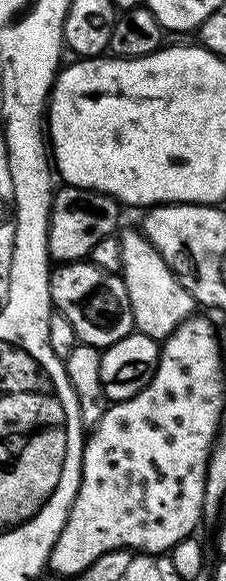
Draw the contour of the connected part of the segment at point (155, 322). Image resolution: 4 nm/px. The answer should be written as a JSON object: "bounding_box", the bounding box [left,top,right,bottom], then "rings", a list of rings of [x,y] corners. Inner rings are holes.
{"bounding_box":[120,228,196,341],"rings":[[[137,228],[128,230],[122,237],[120,276],[128,291],[128,303],[132,303],[135,330],[154,341],[165,341],[181,321],[195,312],[196,302],[192,294],[180,284],[168,263],[164,263],[160,251],[156,251],[149,238]]]}

